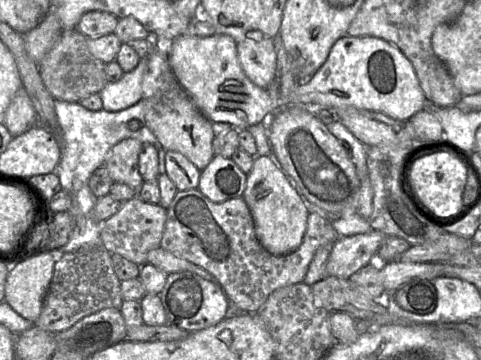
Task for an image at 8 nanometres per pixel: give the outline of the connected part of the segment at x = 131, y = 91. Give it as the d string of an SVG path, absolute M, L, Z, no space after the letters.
M146 57L130 72L123 73L117 82L108 82L99 92L103 110L115 112L124 110L142 98L141 83L146 68Z

